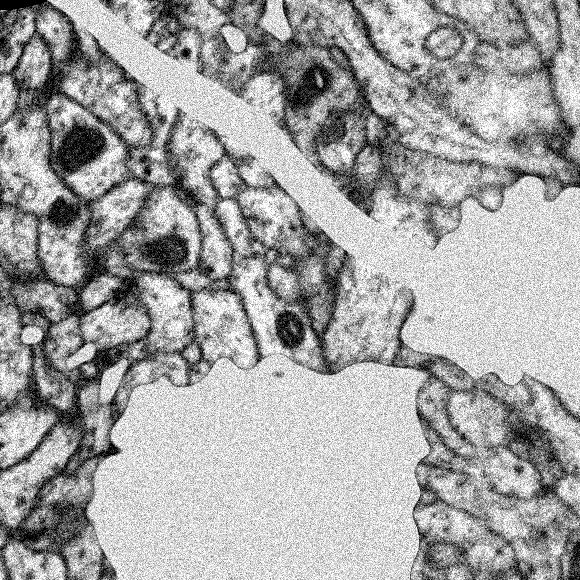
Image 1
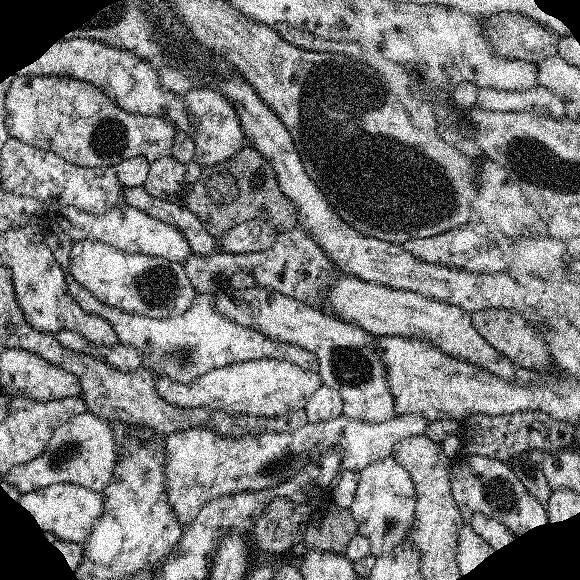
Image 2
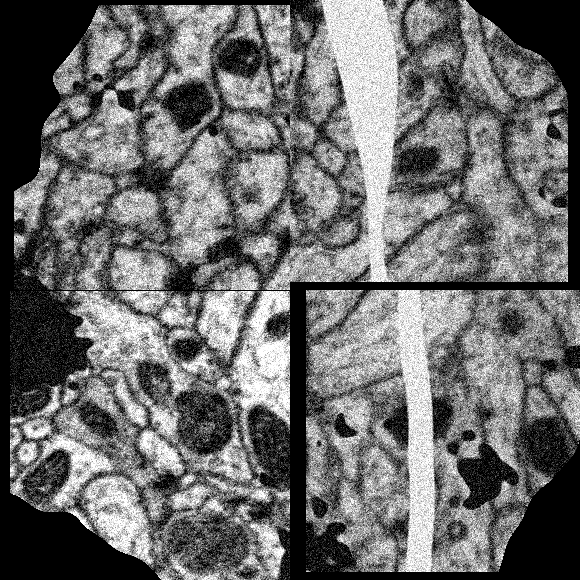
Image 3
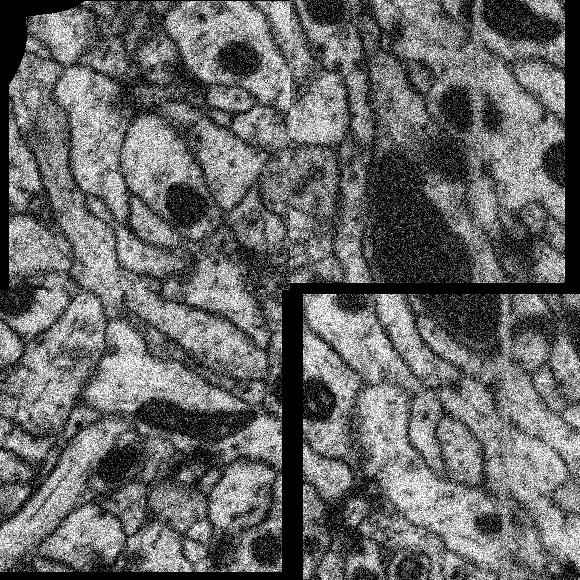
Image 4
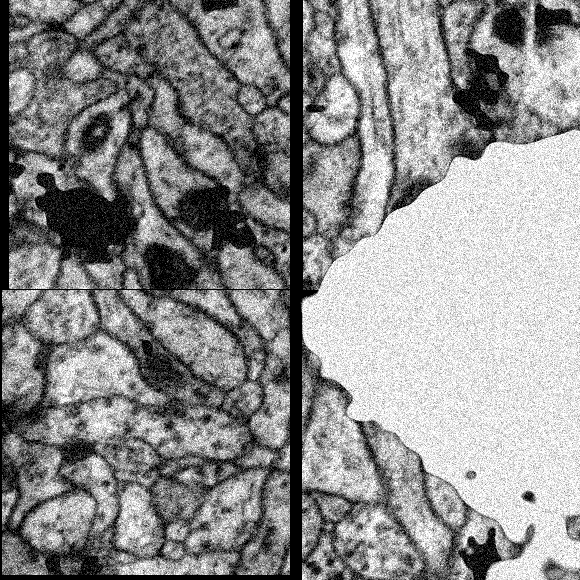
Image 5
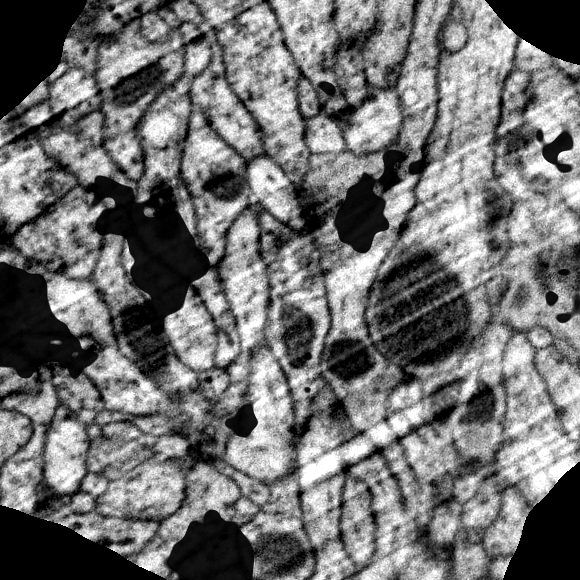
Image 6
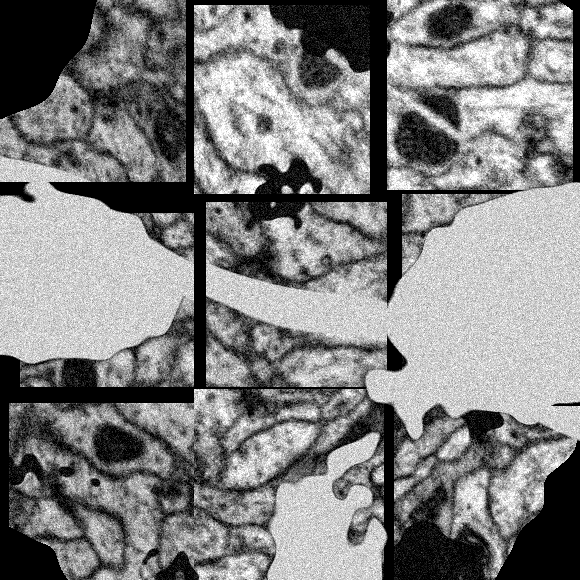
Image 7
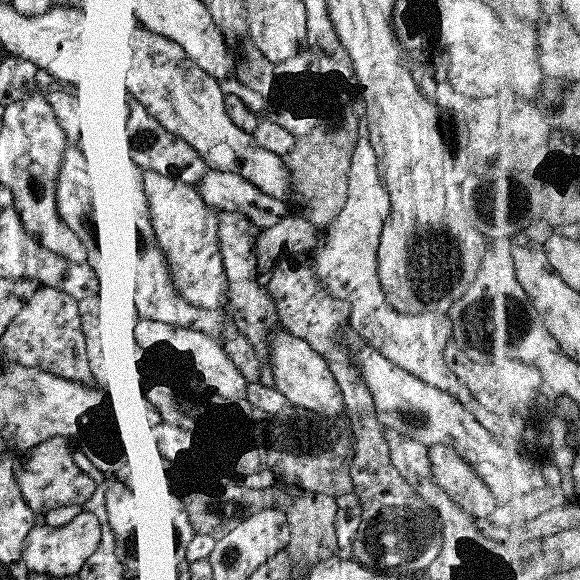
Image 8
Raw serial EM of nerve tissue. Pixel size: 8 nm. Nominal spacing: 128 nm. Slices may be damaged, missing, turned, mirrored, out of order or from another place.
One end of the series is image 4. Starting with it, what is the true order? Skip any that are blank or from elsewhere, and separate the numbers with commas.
4, 2, 5, 6, 8, 7, 3, 1

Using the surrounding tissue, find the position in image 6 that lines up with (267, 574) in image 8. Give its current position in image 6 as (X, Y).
(139, 535)

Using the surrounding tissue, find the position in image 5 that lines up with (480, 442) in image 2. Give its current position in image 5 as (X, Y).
(354, 540)

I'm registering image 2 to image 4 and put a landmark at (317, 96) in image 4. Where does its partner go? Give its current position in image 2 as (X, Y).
(221, 112)

